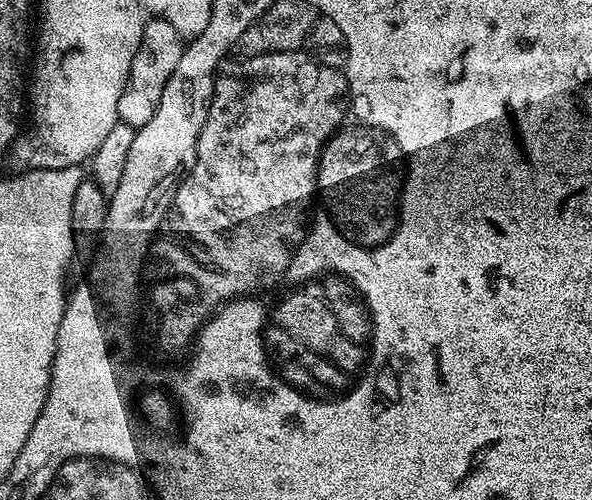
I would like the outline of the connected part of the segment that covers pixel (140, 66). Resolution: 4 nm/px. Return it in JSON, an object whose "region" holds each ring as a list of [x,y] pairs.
{"region":[[[151,18],[144,23],[141,42],[137,46],[137,54],[133,58],[133,66],[129,70],[129,78],[125,90],[121,94],[121,102],[117,102],[119,119],[130,128],[138,130],[157,114],[157,106],[161,102],[161,94],[165,94],[165,86],[177,70],[177,62],[181,62],[181,54],[185,47],[184,37],[169,26],[169,22]]]}

